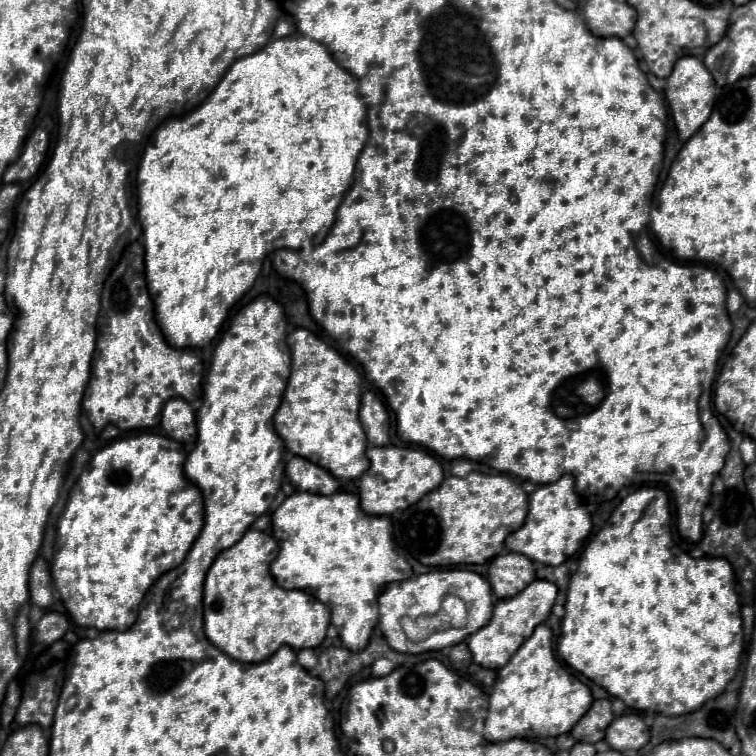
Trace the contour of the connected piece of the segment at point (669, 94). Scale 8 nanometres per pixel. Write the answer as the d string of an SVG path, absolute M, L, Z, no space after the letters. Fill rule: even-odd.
M685 56L675 62L675 68L673 68L671 76L667 78L665 98L671 106L679 138L685 142L707 122L707 118L713 110L713 102L715 102L715 82L713 82L713 76L709 74L709 70L705 68L701 58ZM709 102L711 102L711 110L709 110Z

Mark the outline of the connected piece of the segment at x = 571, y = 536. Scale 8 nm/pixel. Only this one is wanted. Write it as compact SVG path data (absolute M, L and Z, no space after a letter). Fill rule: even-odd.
M565 474L553 484L537 486L537 490L529 496L529 514L525 518L525 524L517 532L509 534L505 544L511 552L519 552L535 562L559 566L583 546L589 532L591 516L575 492L573 476Z

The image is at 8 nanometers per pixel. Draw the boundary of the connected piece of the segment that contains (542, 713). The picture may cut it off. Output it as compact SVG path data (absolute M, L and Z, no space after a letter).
M539 624L529 640L497 672L489 696L489 714L483 736L489 742L507 742L513 738L547 738L569 732L589 710L591 690L573 676L553 654L553 634L547 624Z

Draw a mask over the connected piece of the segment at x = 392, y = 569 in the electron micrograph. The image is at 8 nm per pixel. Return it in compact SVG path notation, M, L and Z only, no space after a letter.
M295 492L273 512L273 536L279 542L279 554L271 564L271 574L281 588L297 588L321 600L331 610L331 624L339 630L341 642L347 650L361 652L379 620L377 596L389 582L407 580L413 572L401 550L397 550L391 538L389 516L369 516L361 510L359 498L349 492L337 492L331 496Z

